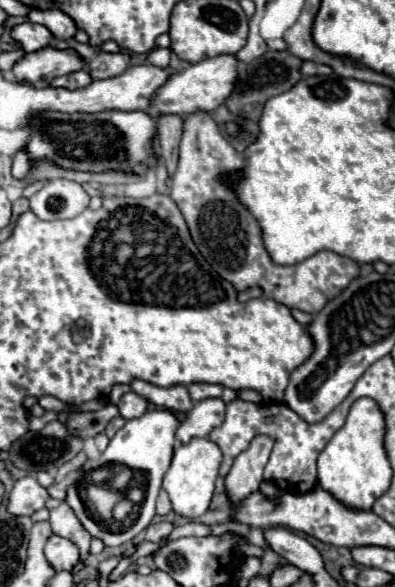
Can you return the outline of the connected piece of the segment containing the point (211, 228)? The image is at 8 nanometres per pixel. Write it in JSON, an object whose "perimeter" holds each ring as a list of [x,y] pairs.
{"perimeter":[[[205,113],[187,115],[179,147],[179,165],[169,185],[169,195],[183,213],[201,255],[237,291],[261,287],[263,297],[279,301],[289,309],[299,309],[311,315],[319,313],[331,297],[343,293],[343,289],[347,289],[359,275],[359,265],[353,259],[331,251],[319,251],[297,265],[281,267],[273,263],[263,245],[259,221],[255,221],[239,197],[219,181],[219,173],[227,173],[227,169],[243,169],[243,157],[227,143],[217,123],[207,119]]]}

